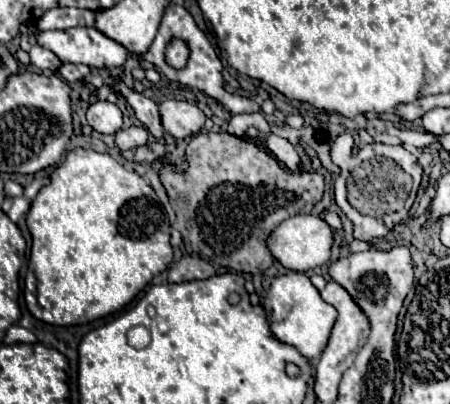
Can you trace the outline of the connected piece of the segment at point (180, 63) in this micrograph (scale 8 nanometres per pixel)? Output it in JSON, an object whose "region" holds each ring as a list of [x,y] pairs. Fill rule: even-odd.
{"region":[[[173,39],[173,43],[169,43],[167,51],[165,51],[167,63],[173,67],[185,67],[187,57],[189,57],[189,47],[185,47],[185,43],[181,43],[179,39]]]}

